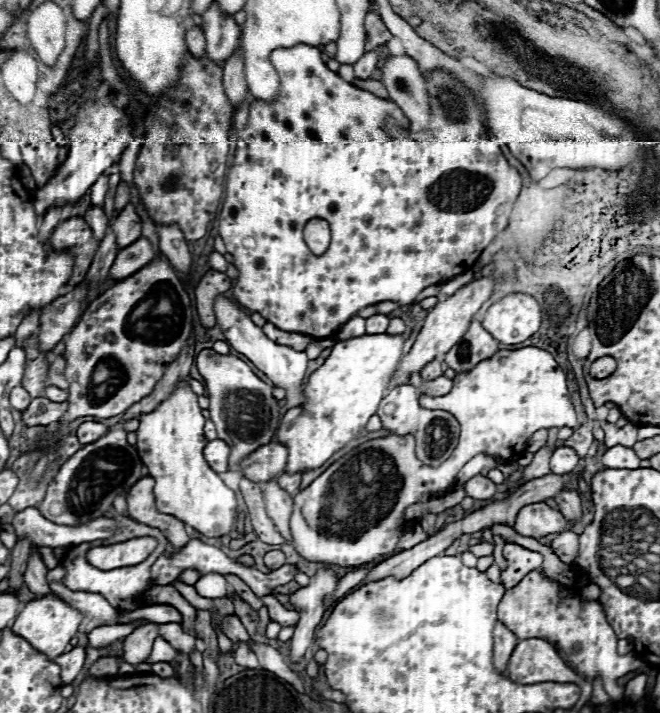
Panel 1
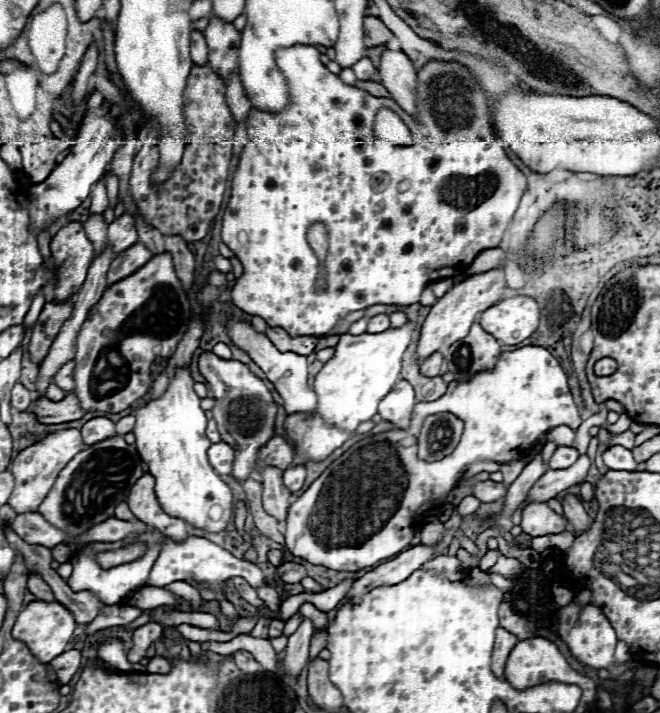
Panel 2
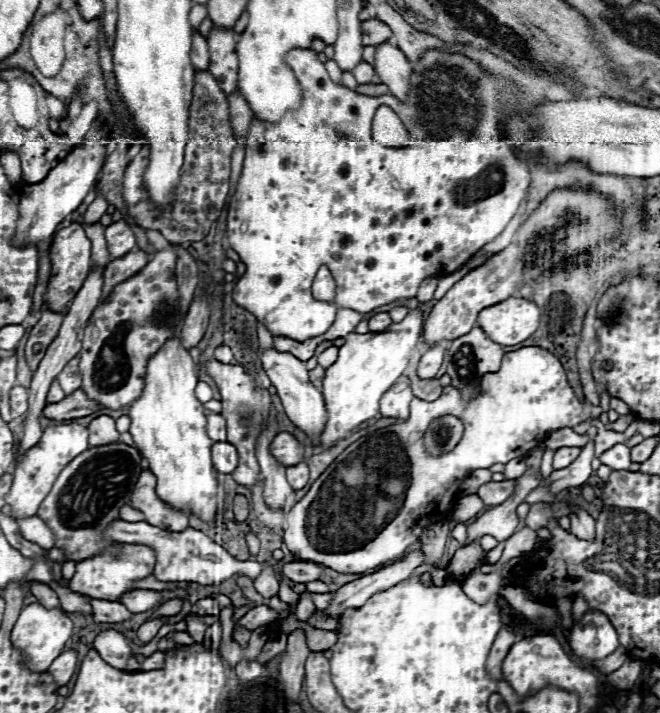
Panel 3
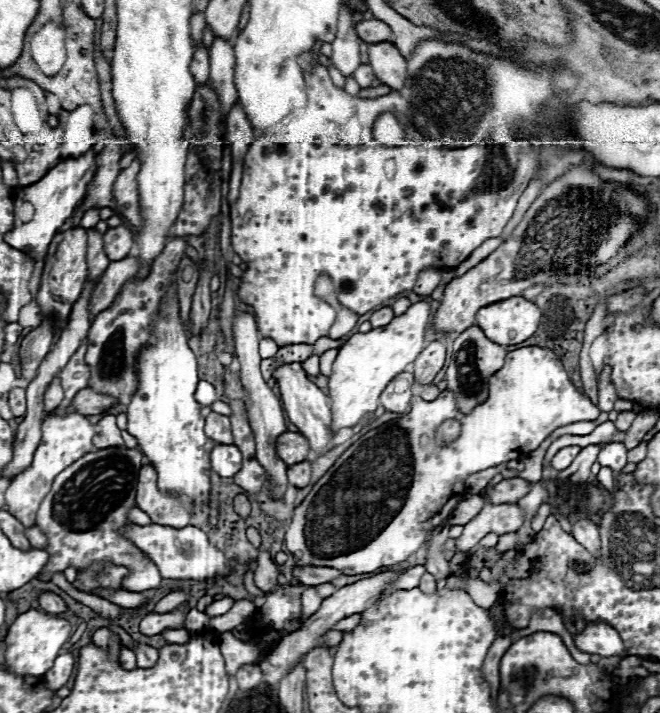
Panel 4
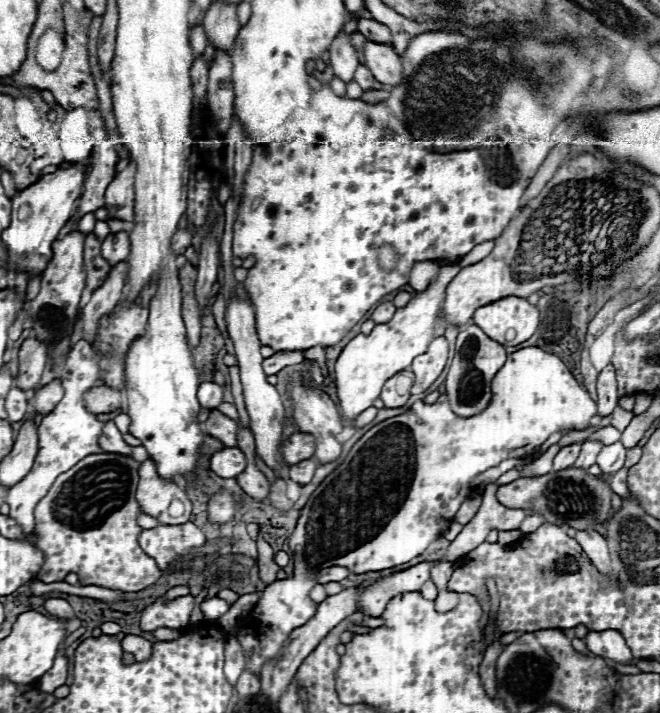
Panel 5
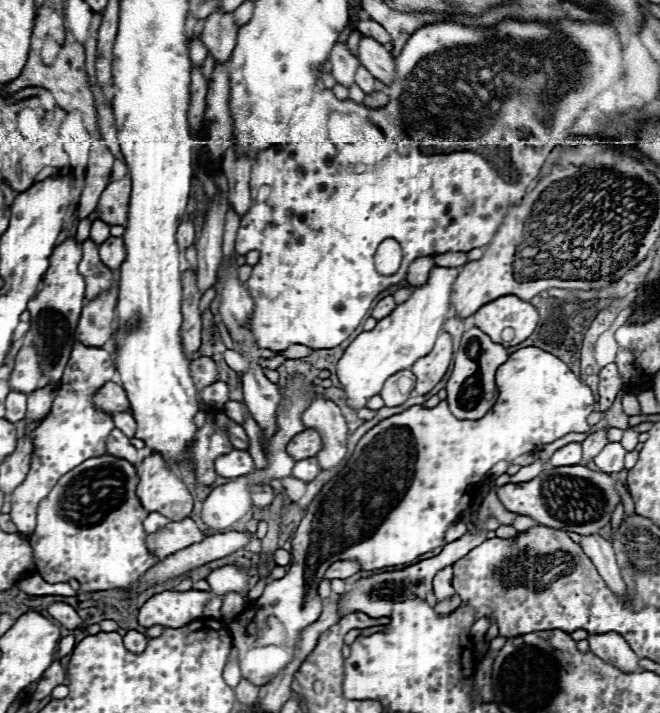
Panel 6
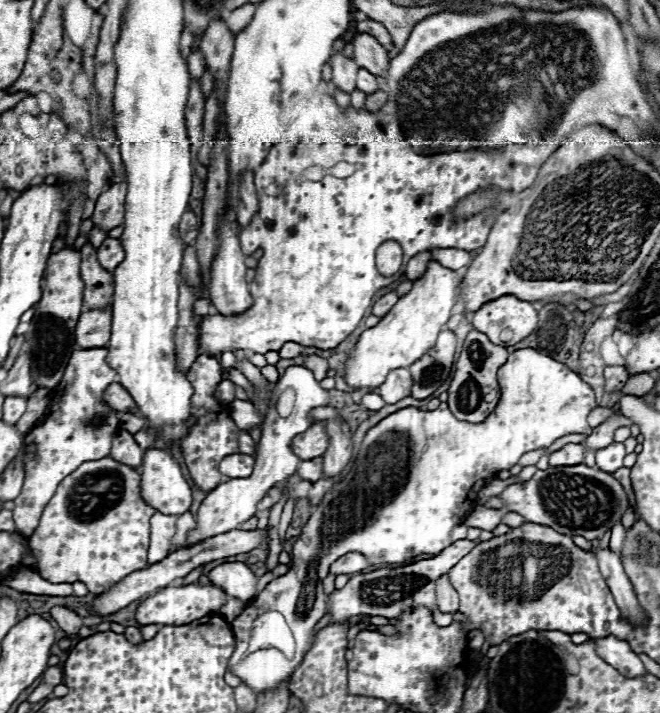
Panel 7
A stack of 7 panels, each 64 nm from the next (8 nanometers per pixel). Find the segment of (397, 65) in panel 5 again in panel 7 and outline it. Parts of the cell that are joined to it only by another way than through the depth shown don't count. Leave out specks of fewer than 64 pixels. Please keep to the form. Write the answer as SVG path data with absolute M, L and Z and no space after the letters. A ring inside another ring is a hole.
M370 34L354 36L354 60L360 68L366 68L374 76L386 76L390 66L388 52Z

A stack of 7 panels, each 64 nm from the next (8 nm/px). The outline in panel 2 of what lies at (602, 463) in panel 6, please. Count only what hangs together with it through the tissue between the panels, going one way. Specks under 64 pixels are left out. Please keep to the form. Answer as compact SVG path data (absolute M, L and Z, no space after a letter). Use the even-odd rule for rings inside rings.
M610 446L602 454L602 460L610 470L628 470L628 472L632 472L638 466L632 452L628 448L624 448L624 446Z

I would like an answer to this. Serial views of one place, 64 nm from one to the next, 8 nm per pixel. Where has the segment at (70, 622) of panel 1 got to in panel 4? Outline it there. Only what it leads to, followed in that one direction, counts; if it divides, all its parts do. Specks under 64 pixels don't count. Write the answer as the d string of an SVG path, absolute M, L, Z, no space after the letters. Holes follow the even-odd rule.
M30 608L28 612L18 614L16 622L8 628L6 634L6 666L18 676L44 676L58 656L60 648L70 638L70 622L58 614L46 614L42 610Z

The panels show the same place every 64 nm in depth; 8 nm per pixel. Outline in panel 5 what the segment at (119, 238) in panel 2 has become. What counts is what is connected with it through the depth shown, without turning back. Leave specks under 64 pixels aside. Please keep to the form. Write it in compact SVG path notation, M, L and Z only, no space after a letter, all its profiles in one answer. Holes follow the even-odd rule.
M116 232L116 234L108 234L102 240L102 256L110 262L110 264L118 264L122 260L126 260L130 254L130 238L128 232Z

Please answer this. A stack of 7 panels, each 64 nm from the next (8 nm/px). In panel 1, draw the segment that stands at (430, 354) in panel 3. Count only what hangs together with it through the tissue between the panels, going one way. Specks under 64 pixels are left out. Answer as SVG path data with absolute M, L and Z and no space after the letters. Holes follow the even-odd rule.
M434 360L434 362L430 362L424 370L422 370L422 380L436 380L438 376L442 376L442 368L440 368L440 362L438 360Z

